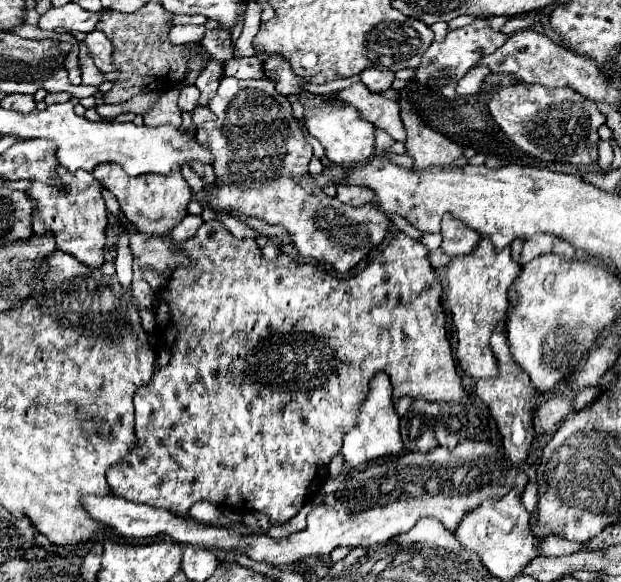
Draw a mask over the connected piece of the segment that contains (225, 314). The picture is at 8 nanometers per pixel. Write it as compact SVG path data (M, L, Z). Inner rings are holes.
M210 220L204 222L196 236L180 242L178 248L188 254L194 262L194 268L176 268L158 294L156 318L158 327L163 330L165 347L172 352L170 364L158 368L154 378L148 386L140 388L134 398L136 406L136 436L138 446L126 456L126 460L118 462L106 472L106 480L114 492L114 496L142 502L150 506L166 508L174 514L188 514L190 506L208 500L222 508L244 508L244 512L262 512L268 514L270 524L278 526L288 522L292 516L300 512L300 508L312 498L314 494L314 478L316 478L316 492L324 486L328 478L328 462L334 454L342 448L344 434L354 426L358 408L368 392L368 382L374 378L376 372L386 372L394 384L394 400L402 396L410 398L424 398L432 402L460 402L466 404L466 392L462 390L460 376L456 374L456 364L450 350L450 340L446 336L446 312L442 308L442 284L436 272L430 266L428 250L422 242L408 238L404 232L398 232L388 246L354 278L334 278L318 270L312 264L296 264L284 252L274 260L264 260L260 248L256 246L254 238L234 238L222 222Z

